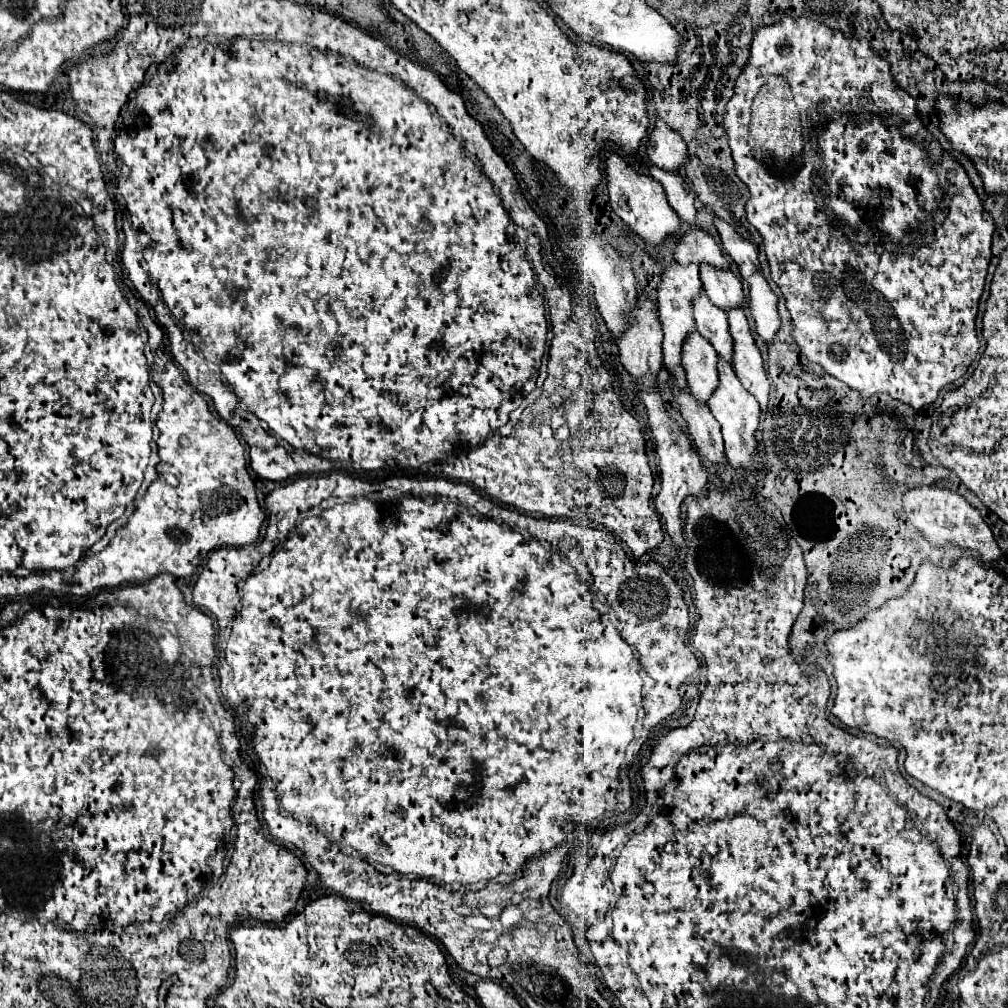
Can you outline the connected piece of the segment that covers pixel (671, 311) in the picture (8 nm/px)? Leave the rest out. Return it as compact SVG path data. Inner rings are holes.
M671 263L665 273L663 273L663 281L659 283L659 321L663 325L663 365L665 369L671 369L671 373L677 377L677 385L681 391L687 391L687 377L685 377L685 369L681 363L681 345L685 343L685 339L697 329L695 317L693 317L693 301L703 293L703 281L699 277L699 269L695 265L679 265L679 263Z

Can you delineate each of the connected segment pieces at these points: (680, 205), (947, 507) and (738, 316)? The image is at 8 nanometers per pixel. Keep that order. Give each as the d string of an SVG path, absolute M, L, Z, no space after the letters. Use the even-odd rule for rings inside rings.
M651 167L651 177L655 181L659 181L667 193L667 201L673 207L673 211L679 215L679 219L687 225L697 225L695 221L695 193L691 189L691 185L687 183L687 179L679 173L665 173L663 169Z
M923 485L923 487L913 487L903 495L903 509L907 513L907 519L917 527L917 531L933 545L933 547L945 547L945 545L955 545L965 551L975 551L979 553L983 563L991 563L1003 555L999 549L995 535L991 527L983 521L981 513L969 505L959 493L937 487L937 485Z
M741 309L727 313L727 317L729 317L729 331L733 333L733 343L735 343L735 347L733 347L735 349L735 355L733 355L735 357L735 373L737 373L739 381L743 383L743 387L753 397L757 397L761 411L767 411L771 385L765 375L763 357L755 345L749 321Z

